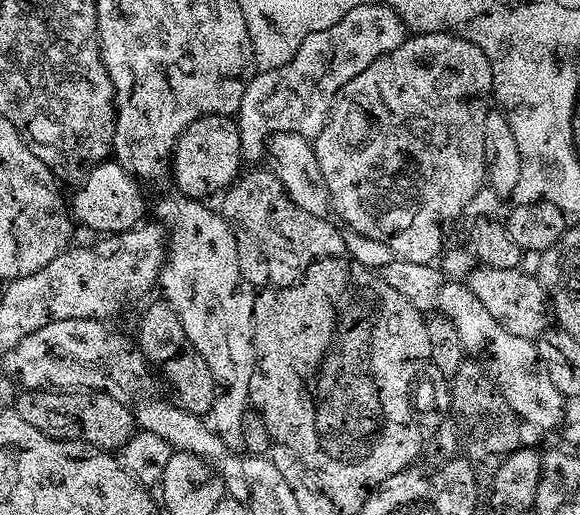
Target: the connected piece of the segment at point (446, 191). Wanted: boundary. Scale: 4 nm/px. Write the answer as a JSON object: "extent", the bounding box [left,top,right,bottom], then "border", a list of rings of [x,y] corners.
{"extent":[312,32,493,264],"border":[[[423,32],[410,35],[398,48],[383,54],[375,62],[371,62],[371,66],[367,66],[363,74],[351,78],[351,82],[343,86],[323,130],[312,141],[315,158],[319,158],[319,170],[323,170],[323,178],[327,178],[327,190],[331,194],[336,219],[350,232],[357,232],[367,238],[375,238],[375,242],[383,242],[383,246],[391,246],[391,250],[395,250],[399,258],[407,258],[407,262],[433,264],[446,247],[444,246],[445,227],[452,220],[460,218],[461,211],[476,198],[481,183],[483,185],[486,183],[483,122],[487,122],[492,100],[493,75],[491,74],[491,62],[487,62],[487,54],[483,54],[483,50],[479,50],[475,42],[465,40],[461,36],[454,36],[451,32]]]}

